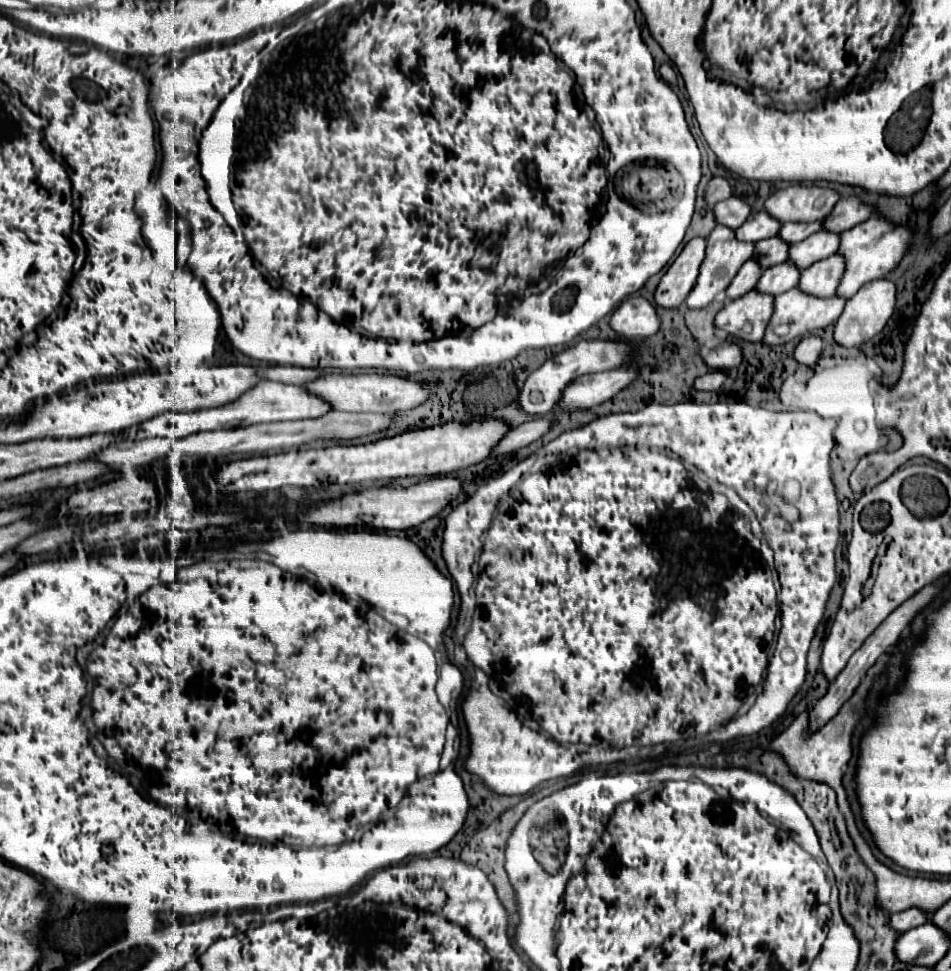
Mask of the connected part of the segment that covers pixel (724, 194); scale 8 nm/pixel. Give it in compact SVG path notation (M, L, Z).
M712 177L712 181L708 183L706 187L706 203L712 207L714 203L722 201L722 199L728 199L732 195L732 189L730 189L730 183L724 179L724 177Z

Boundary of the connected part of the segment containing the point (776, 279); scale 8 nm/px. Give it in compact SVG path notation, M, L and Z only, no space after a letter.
M788 259L770 269L764 269L756 289L762 293L780 295L780 293L788 291L790 287L798 287L798 283L800 283L800 269L794 265L794 261Z

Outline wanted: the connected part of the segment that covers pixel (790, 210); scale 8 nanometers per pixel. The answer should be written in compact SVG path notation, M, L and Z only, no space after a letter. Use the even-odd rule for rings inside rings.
M788 185L766 199L766 211L778 221L816 221L824 219L840 195L834 189L818 185Z

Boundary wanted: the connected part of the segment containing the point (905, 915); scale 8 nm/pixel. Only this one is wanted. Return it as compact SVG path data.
M910 907L906 911L900 911L900 913L894 913L890 915L890 925L898 931L908 931L912 927L918 927L918 925L924 925L926 921L930 921L930 913L928 911L922 911L918 907Z

